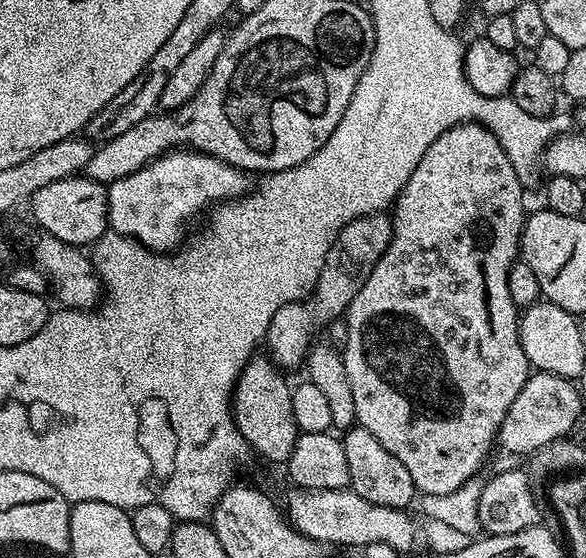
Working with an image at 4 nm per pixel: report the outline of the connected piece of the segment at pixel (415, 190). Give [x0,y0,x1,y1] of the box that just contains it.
[341,121,529,494]

